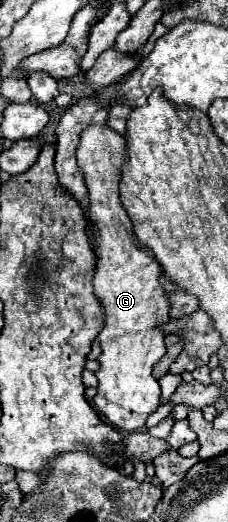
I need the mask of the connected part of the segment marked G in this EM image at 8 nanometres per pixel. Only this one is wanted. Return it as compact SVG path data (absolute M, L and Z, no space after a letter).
M88 126L82 132L82 140L78 146L78 166L82 168L86 176L86 186L90 190L90 220L96 234L96 246L98 246L98 262L96 262L96 274L94 274L94 294L102 304L104 310L104 328L98 334L98 342L102 348L100 354L100 372L96 372L98 378L98 394L94 396L94 404L98 412L104 416L108 424L122 432L132 432L144 426L148 414L156 412L160 404L160 384L152 376L154 364L164 356L164 334L160 332L160 326L170 318L168 316L168 298L164 296L164 288L160 286L158 278L162 274L160 264L156 262L152 250L146 246L140 246L132 220L128 218L122 200L120 200L120 178L122 178L122 166L126 154L126 140L118 132L106 126Z

